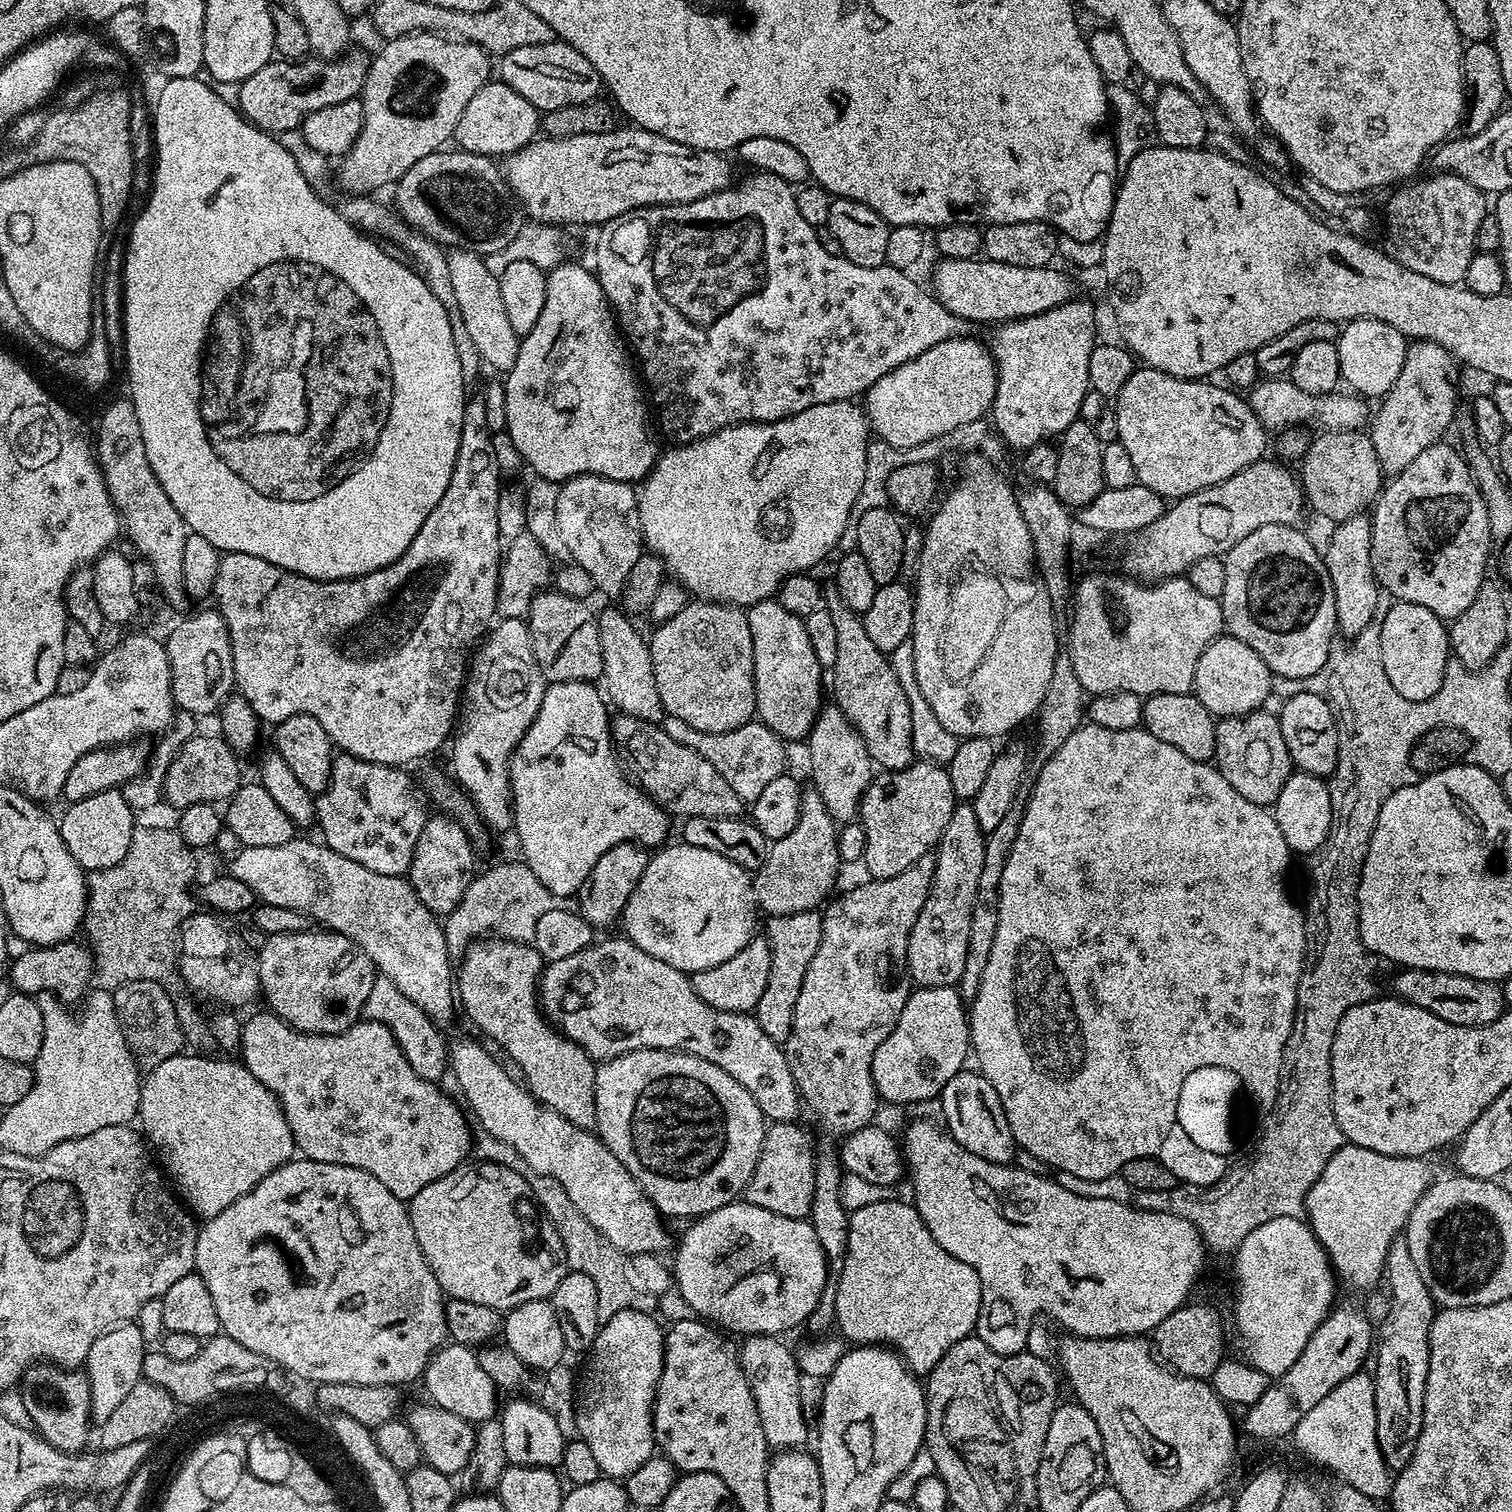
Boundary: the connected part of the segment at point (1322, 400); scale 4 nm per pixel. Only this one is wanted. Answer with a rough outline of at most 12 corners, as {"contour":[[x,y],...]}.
{"contour":[[1264,378],[1246,399],[1269,433],[1313,424],[1355,432],[1370,420],[1356,394],[1311,396]]}

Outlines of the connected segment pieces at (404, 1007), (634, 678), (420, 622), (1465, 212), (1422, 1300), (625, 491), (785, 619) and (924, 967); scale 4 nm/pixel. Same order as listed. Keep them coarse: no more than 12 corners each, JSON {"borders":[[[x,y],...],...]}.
{"borders":[[[377,975],[363,1019],[394,1034],[414,1074],[448,1070],[439,1027],[394,982]],[[619,607],[597,615],[601,681],[623,715],[664,716],[649,643]],[[465,399],[446,494],[382,570],[221,555],[265,725],[409,766],[497,615],[502,475]],[[1452,173],[1401,185],[1388,256],[1463,281],[1487,195]],[[1407,1239],[1384,1263],[1374,1344],[1378,1450],[1393,1473],[1418,1446],[1438,1305]],[[601,476],[559,485],[571,563],[619,597],[642,555],[638,492]],[[751,605],[759,723],[803,741],[826,676],[803,619]],[[957,803],[934,849],[926,906],[910,930],[908,974],[959,985],[985,832]]]}

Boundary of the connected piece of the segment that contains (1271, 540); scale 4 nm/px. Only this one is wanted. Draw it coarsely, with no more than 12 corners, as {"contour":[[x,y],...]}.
{"contour":[[1291,524],[1223,557],[1227,635],[1310,678],[1338,636],[1334,586]]}

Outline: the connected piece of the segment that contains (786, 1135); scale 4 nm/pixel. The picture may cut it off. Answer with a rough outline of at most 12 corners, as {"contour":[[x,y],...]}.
{"contour":[[796,1122],[765,1127],[742,1196],[803,1220],[816,1158]]}

